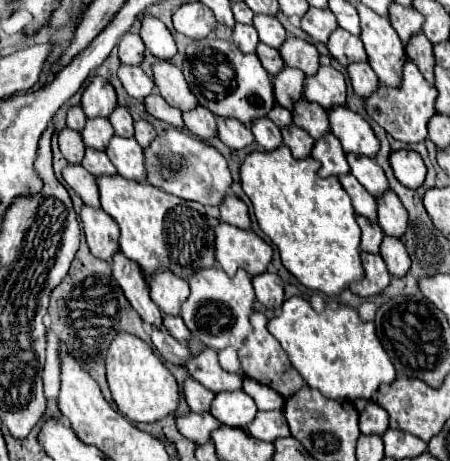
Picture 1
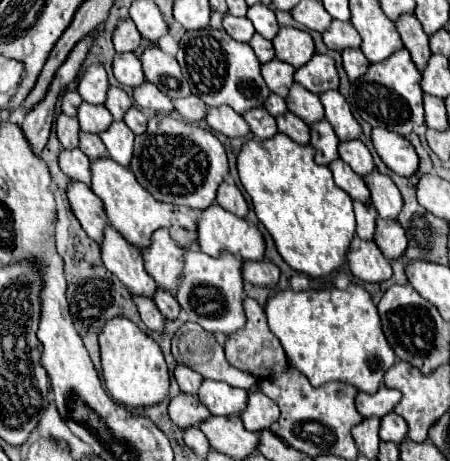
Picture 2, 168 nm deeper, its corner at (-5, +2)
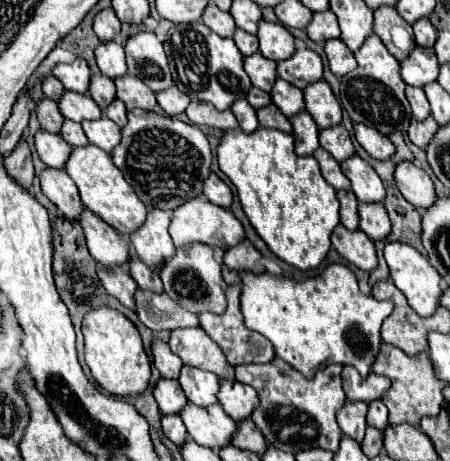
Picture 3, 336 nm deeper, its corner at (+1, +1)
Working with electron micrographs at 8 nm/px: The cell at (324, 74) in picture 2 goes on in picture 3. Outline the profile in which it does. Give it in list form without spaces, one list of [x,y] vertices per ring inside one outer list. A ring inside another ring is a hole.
[[[297,49],[291,59],[277,63],[277,73],[291,85],[305,89],[307,85],[323,79],[323,61],[311,49]]]

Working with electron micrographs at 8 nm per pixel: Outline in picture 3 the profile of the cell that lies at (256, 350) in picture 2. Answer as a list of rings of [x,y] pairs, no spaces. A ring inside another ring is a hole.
[[[229,285],[225,289],[225,295],[227,295],[227,311],[223,315],[213,315],[213,313],[201,313],[199,315],[199,321],[201,321],[201,327],[205,329],[205,333],[223,349],[227,361],[237,367],[237,365],[247,365],[247,363],[267,363],[275,357],[273,353],[273,345],[269,339],[265,339],[261,333],[257,331],[251,331],[243,325],[243,315],[239,311],[239,297],[241,297],[241,287],[239,285]]]

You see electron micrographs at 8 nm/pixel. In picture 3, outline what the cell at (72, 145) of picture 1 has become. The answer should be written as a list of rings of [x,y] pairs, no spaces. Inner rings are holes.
[[[43,99],[37,105],[37,119],[39,119],[39,123],[45,131],[55,133],[55,135],[61,133],[61,127],[63,127],[63,121],[65,121],[65,117],[61,115],[57,103],[49,101],[49,99]]]

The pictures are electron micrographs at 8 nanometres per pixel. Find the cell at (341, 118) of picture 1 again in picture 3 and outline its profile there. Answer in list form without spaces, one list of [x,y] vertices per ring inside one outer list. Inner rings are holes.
[[[317,81],[309,85],[309,89],[303,89],[303,93],[307,111],[321,129],[341,125],[341,105],[337,103],[327,81]]]

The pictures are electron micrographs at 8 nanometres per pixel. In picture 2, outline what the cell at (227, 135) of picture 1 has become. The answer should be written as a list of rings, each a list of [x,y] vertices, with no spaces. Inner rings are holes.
[[[227,106],[209,108],[205,120],[213,130],[217,130],[217,132],[229,136],[229,138],[249,134],[249,124],[243,120],[243,116],[237,114],[235,110],[231,110],[231,108],[227,108]]]

